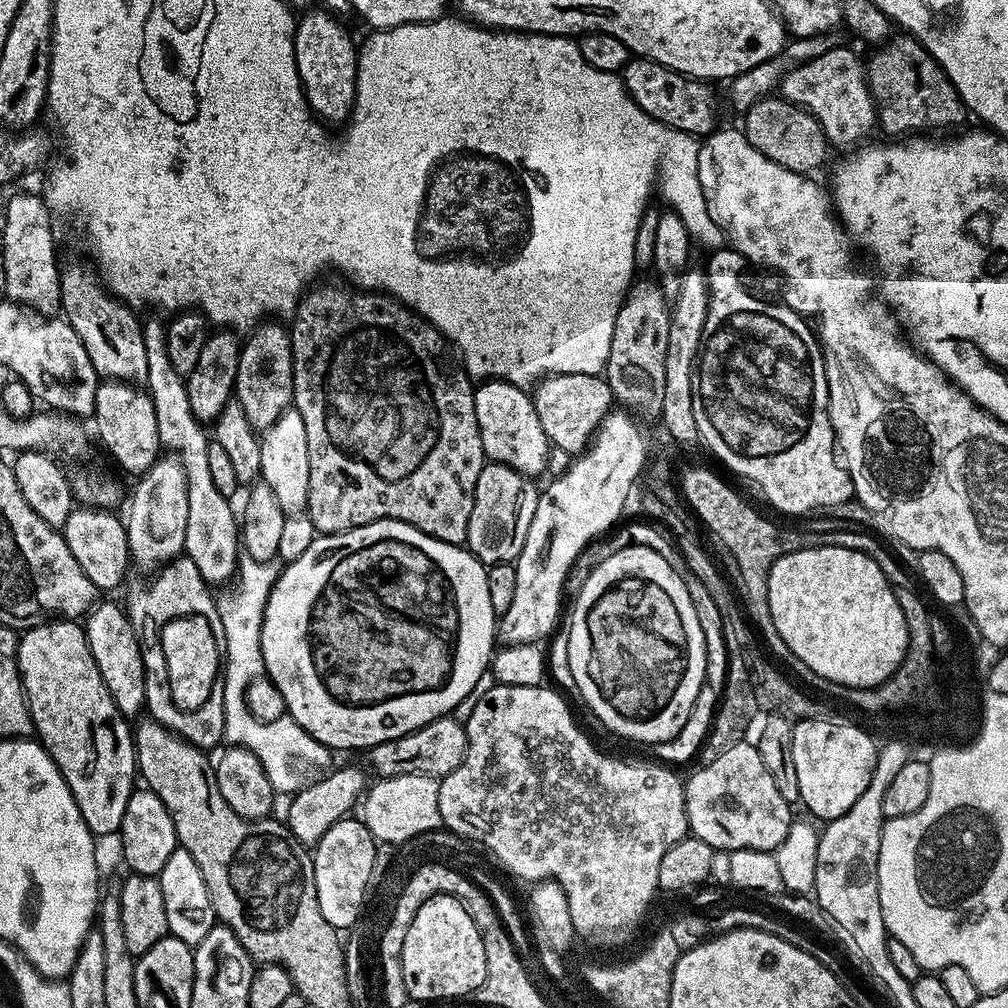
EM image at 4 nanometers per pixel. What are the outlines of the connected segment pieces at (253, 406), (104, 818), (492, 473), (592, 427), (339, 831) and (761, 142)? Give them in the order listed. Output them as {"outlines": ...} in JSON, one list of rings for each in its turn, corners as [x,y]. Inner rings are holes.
{"outlines":[[[[264,322],[251,333],[249,340],[243,341],[236,375],[236,391],[234,399],[242,402],[242,410],[246,410],[246,418],[250,418],[250,426],[257,430],[269,428],[281,414],[292,404],[292,338],[287,327],[280,322]]],[[[56,618],[51,622],[53,624],[40,622],[29,627],[19,637],[16,651],[34,736],[50,754],[62,778],[66,778],[66,786],[70,786],[70,794],[74,794],[74,802],[78,802],[78,810],[93,837],[115,837],[122,826],[122,814],[126,814],[126,802],[138,784],[134,732],[118,706],[114,706],[114,698],[110,698],[102,674],[98,674],[98,662],[94,662],[94,654],[90,654],[88,633],[75,619]]],[[[495,462],[485,463],[482,474],[478,474],[478,486],[474,486],[474,510],[470,510],[466,547],[485,566],[511,564],[522,554],[522,546],[526,542],[526,530],[530,530],[534,510],[540,501],[540,492],[532,484],[535,483],[518,470]]],[[[603,375],[546,376],[531,389],[530,395],[534,410],[538,410],[538,422],[542,422],[542,430],[546,430],[549,445],[573,454],[579,454],[588,447],[592,437],[596,435],[596,429],[614,404],[612,391]]],[[[345,818],[334,822],[326,834],[314,846],[312,865],[314,866],[314,886],[318,890],[318,907],[330,926],[340,929],[344,924],[359,921],[365,911],[364,895],[376,868],[376,848],[378,842],[370,834],[363,819]]],[[[772,94],[754,102],[743,113],[742,119],[742,131],[750,146],[766,154],[766,158],[778,162],[778,166],[786,166],[786,170],[812,174],[830,151],[828,139],[824,137],[819,122],[806,109],[779,95]]]]}

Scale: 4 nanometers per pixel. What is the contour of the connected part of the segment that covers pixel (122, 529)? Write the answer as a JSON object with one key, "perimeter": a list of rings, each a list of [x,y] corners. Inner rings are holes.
{"perimeter":[[[76,506],[62,529],[66,546],[70,546],[70,554],[74,554],[78,566],[82,566],[82,574],[86,574],[98,590],[118,587],[130,569],[128,530],[125,521],[121,517],[119,520],[116,514],[112,510]]]}

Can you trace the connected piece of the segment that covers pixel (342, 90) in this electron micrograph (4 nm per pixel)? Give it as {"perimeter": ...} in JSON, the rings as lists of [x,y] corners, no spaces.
{"perimeter":[[[308,10],[303,13],[304,17],[299,17],[296,20],[296,35],[293,36],[294,42],[294,58],[296,59],[296,65],[298,66],[298,78],[300,79],[300,85],[304,88],[304,97],[308,103],[309,108],[321,121],[329,122],[328,120],[340,120],[339,122],[347,121],[348,117],[352,115],[352,106],[356,102],[356,58],[358,55],[357,41],[352,41],[352,36],[339,24],[337,17],[333,13],[327,10]]]}

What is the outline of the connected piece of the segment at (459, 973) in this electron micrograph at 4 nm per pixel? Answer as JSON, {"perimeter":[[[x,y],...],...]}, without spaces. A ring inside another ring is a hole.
{"perimeter":[[[435,896],[414,914],[410,930],[406,930],[406,942],[402,942],[402,978],[406,982],[409,997],[415,1000],[452,1000],[455,996],[468,996],[479,993],[486,978],[486,950],[482,946],[482,934],[470,919],[466,906],[453,896]]]}

